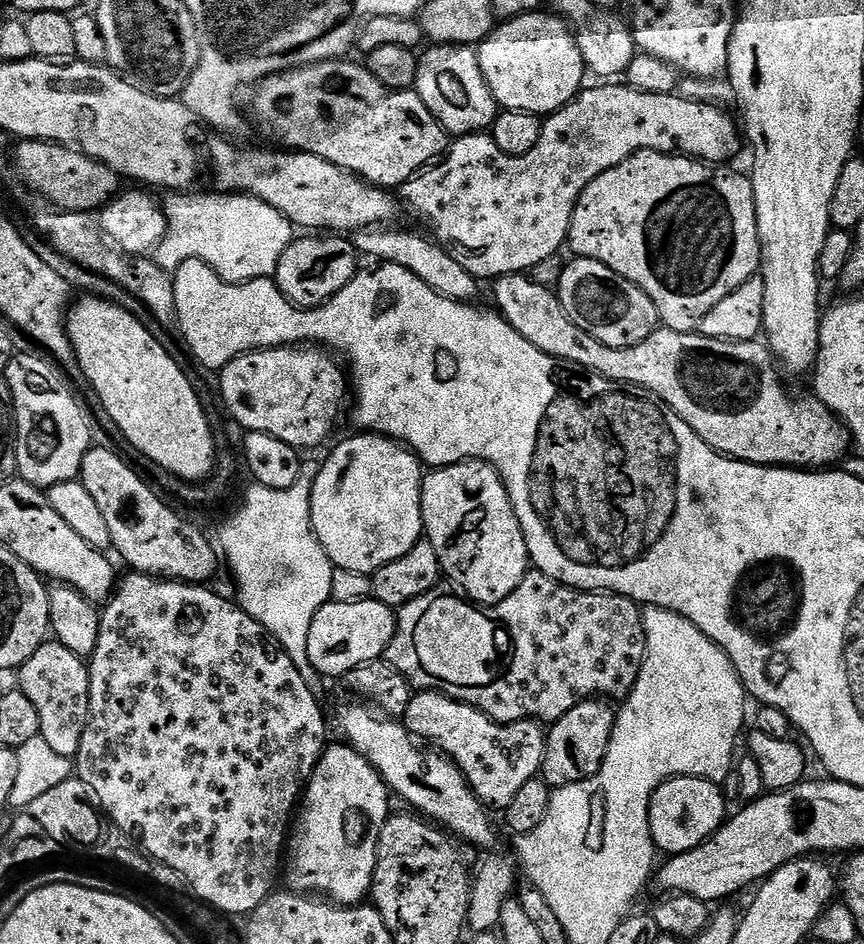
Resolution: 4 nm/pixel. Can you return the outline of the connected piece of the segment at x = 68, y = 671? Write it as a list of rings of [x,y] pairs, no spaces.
[[[45,642],[30,654],[30,658],[18,670],[18,690],[30,698],[34,710],[38,710],[40,736],[55,753],[75,758],[78,746],[82,746],[82,734],[88,725],[90,706],[90,678],[88,664],[66,646],[57,642]]]

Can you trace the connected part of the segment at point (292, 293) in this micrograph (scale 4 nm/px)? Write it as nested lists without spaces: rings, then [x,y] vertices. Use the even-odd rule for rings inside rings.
[[[304,234],[293,239],[290,246],[278,258],[276,284],[280,293],[298,308],[319,308],[332,300],[347,284],[356,277],[361,267],[361,257],[355,243],[340,234]],[[360,259],[360,260],[359,260]],[[360,264],[360,265],[359,265]]]

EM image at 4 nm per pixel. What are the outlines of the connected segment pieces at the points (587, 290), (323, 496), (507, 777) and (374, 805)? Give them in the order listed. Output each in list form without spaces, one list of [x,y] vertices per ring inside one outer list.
[[[572,258],[563,265],[558,295],[566,314],[586,334],[615,348],[638,346],[661,327],[656,304],[637,284],[631,284],[602,262]]]
[[[356,434],[344,440],[325,459],[312,488],[312,529],[333,565],[341,573],[371,577],[386,562],[402,558],[424,536],[422,486],[426,475],[422,461],[398,440],[375,434]]]
[[[417,691],[408,703],[407,710],[402,713],[402,723],[413,736],[421,741],[429,740],[433,749],[439,750],[456,764],[468,780],[483,804],[489,809],[506,810],[514,802],[514,798],[526,786],[526,782],[540,776],[540,767],[544,761],[544,741],[546,732],[535,720],[519,720],[513,724],[500,724],[486,714],[482,714],[474,706],[458,702],[454,698],[444,696],[441,692]]]
[[[333,743],[325,747],[320,756],[318,766],[314,770],[308,787],[304,790],[294,827],[286,845],[287,887],[294,892],[319,894],[333,904],[356,906],[360,900],[372,890],[372,875],[376,869],[378,854],[378,838],[382,834],[382,826],[388,820],[388,796],[390,789],[376,773],[376,768],[362,754],[355,752],[347,743]]]

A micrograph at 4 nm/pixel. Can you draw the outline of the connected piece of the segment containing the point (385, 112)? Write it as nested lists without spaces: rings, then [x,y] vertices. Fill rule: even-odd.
[[[344,58],[328,60],[325,64],[309,64],[306,68],[294,68],[290,72],[282,72],[278,76],[269,76],[255,89],[257,92],[256,97],[252,100],[252,116],[256,119],[257,126],[276,143],[273,145],[284,150],[305,152],[314,154],[318,158],[326,158],[326,162],[334,162],[334,166],[342,166],[348,172],[361,176],[367,184],[373,184],[375,188],[399,190],[413,176],[421,170],[427,169],[433,162],[439,161],[447,153],[450,147],[449,133],[444,131],[444,128],[434,118],[434,114],[430,114],[426,102],[422,102],[422,98],[415,90],[397,90],[382,86],[382,82],[378,82],[378,78],[374,78],[374,74],[370,74],[363,63],[347,64],[348,62]]]

